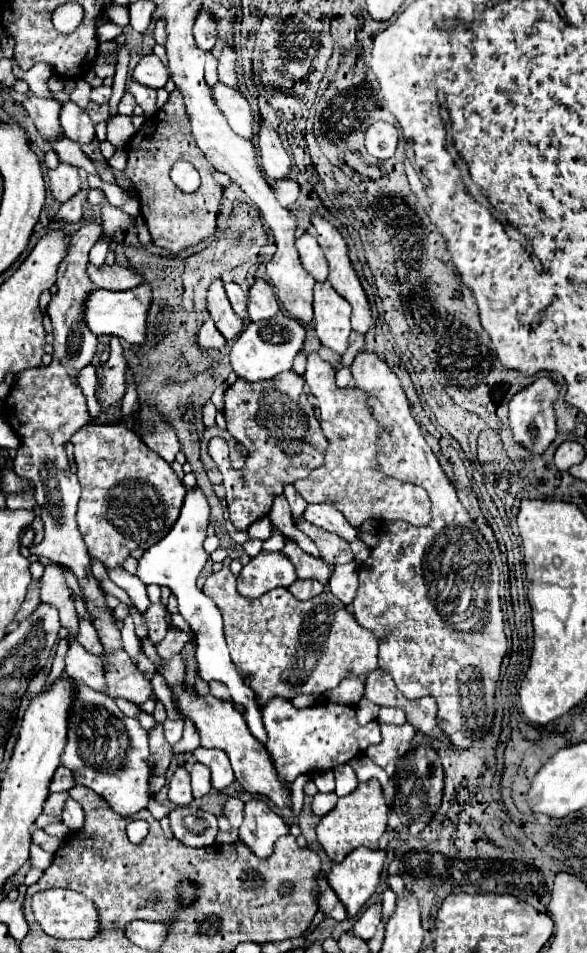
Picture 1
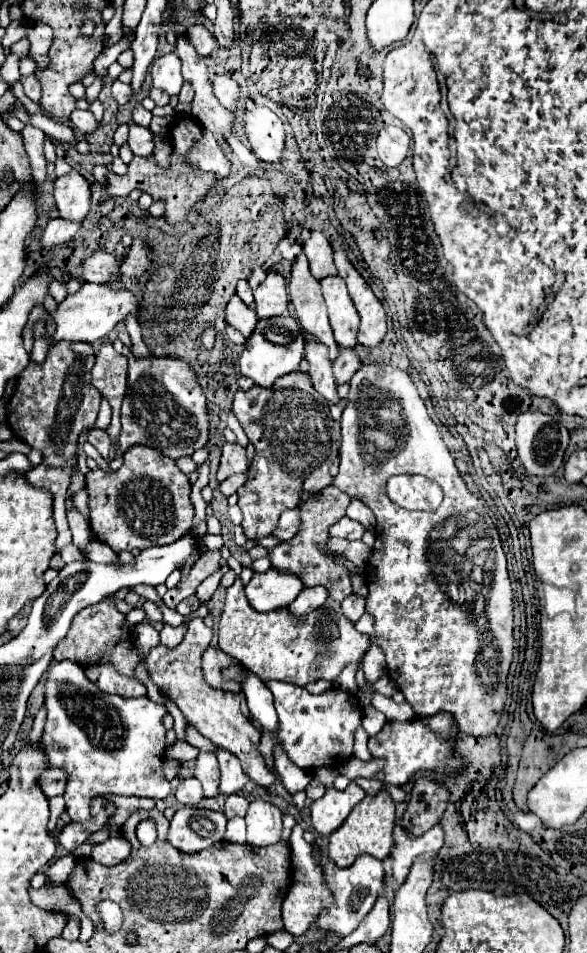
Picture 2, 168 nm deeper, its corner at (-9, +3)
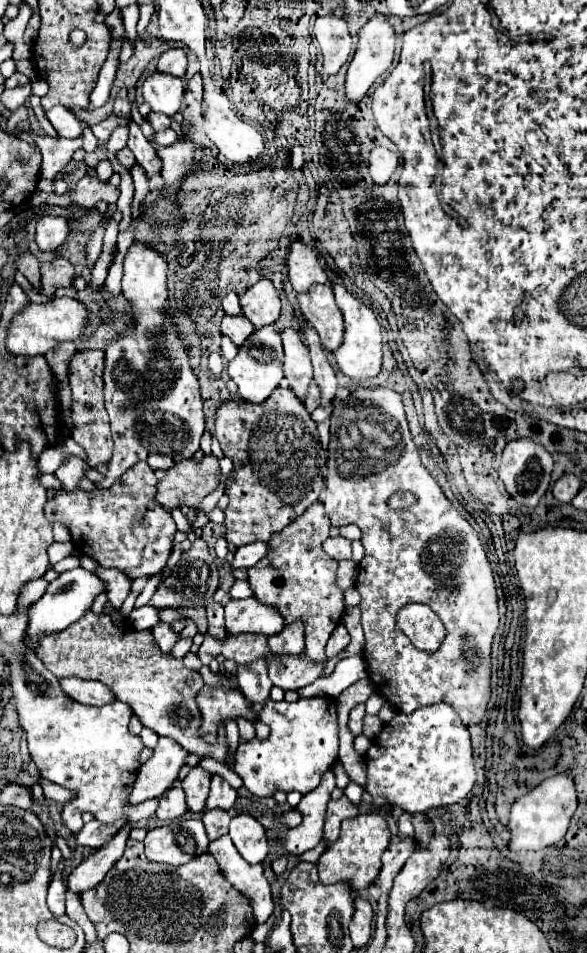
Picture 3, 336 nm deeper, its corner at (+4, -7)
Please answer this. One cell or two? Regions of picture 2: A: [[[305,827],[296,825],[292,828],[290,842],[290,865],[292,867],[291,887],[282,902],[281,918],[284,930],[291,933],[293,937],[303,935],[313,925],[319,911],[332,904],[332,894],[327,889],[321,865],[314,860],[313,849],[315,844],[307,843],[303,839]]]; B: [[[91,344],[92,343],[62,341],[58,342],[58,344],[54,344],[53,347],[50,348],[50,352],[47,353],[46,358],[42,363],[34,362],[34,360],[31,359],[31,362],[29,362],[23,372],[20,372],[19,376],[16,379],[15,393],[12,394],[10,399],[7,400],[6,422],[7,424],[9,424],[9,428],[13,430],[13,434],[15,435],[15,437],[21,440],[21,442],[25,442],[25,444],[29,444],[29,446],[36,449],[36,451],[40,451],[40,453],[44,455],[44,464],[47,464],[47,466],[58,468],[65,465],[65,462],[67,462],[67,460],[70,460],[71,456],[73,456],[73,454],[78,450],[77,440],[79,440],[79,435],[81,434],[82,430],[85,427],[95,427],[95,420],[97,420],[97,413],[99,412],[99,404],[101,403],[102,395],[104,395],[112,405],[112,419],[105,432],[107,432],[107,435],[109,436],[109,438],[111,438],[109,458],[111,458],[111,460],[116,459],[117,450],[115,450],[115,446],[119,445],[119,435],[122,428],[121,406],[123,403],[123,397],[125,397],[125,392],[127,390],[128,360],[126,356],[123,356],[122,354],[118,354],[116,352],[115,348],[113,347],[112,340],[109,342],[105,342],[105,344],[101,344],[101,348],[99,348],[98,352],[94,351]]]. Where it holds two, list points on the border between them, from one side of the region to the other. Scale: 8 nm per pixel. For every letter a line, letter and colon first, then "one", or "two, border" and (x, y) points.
A: one
B: two, border (96, 352), (90, 370), (90, 381), (102, 394)

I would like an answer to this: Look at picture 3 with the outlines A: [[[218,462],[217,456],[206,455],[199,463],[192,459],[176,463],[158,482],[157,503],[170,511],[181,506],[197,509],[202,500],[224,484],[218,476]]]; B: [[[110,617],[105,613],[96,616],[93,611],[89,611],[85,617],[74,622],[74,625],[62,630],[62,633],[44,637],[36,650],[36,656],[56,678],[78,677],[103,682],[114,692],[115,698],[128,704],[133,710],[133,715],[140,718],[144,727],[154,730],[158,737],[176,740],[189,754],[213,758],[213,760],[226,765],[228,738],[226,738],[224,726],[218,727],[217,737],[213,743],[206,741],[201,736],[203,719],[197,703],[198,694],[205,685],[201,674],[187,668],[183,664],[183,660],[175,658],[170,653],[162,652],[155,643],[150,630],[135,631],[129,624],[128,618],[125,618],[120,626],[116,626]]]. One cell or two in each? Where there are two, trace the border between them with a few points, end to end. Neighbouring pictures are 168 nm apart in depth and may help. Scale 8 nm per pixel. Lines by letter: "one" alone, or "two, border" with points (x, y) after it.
A: one
B: one

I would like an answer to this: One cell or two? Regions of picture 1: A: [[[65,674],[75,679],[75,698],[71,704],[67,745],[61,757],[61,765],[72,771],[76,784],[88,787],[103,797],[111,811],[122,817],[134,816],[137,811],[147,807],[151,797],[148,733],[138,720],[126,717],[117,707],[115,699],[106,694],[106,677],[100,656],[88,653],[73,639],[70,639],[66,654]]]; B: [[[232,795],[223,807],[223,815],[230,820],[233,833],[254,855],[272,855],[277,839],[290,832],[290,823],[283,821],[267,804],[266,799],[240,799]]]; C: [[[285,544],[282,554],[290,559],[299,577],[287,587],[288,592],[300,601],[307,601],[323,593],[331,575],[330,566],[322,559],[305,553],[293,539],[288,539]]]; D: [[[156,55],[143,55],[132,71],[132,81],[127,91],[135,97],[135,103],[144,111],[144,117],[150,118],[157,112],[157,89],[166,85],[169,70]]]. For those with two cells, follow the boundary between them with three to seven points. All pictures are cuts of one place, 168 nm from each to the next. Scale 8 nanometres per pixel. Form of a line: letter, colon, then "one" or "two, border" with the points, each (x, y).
A: two, border (75, 682), (83, 682), (96, 690), (104, 692)
B: two, border (246, 799), (242, 816), (237, 833)
C: two, border (299, 578), (316, 578), (325, 585)
D: two, border (132, 80), (144, 84), (156, 89)

